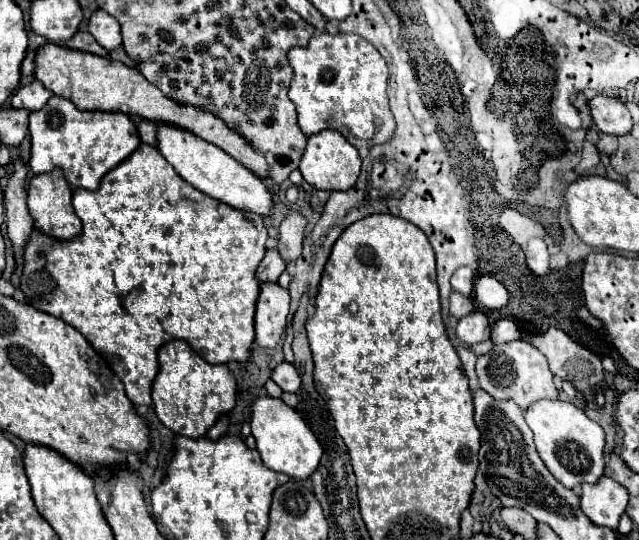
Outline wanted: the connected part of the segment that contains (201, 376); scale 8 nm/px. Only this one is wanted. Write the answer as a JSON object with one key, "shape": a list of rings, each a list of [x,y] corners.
{"shape":[[[175,339],[159,351],[159,373],[153,383],[153,405],[159,421],[185,437],[199,439],[235,407],[235,377],[227,365],[211,365],[185,341]]]}

